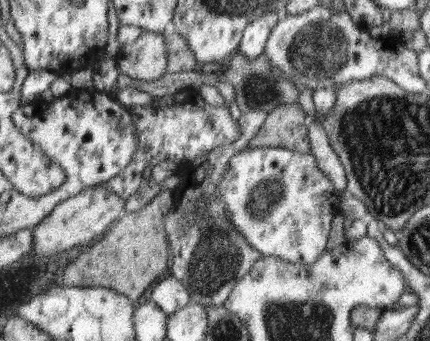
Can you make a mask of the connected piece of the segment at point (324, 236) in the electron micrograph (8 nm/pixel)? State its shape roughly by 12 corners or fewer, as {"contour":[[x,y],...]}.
{"contour":[[238,147],[217,187],[258,249],[315,264],[340,194],[315,151]]}

